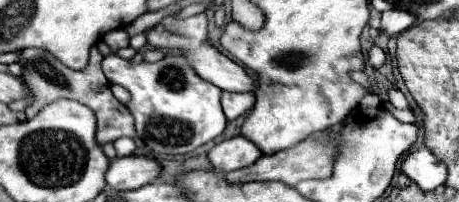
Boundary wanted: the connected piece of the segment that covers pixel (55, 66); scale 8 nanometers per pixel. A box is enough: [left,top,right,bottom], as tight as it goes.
[17,46,137,144]

